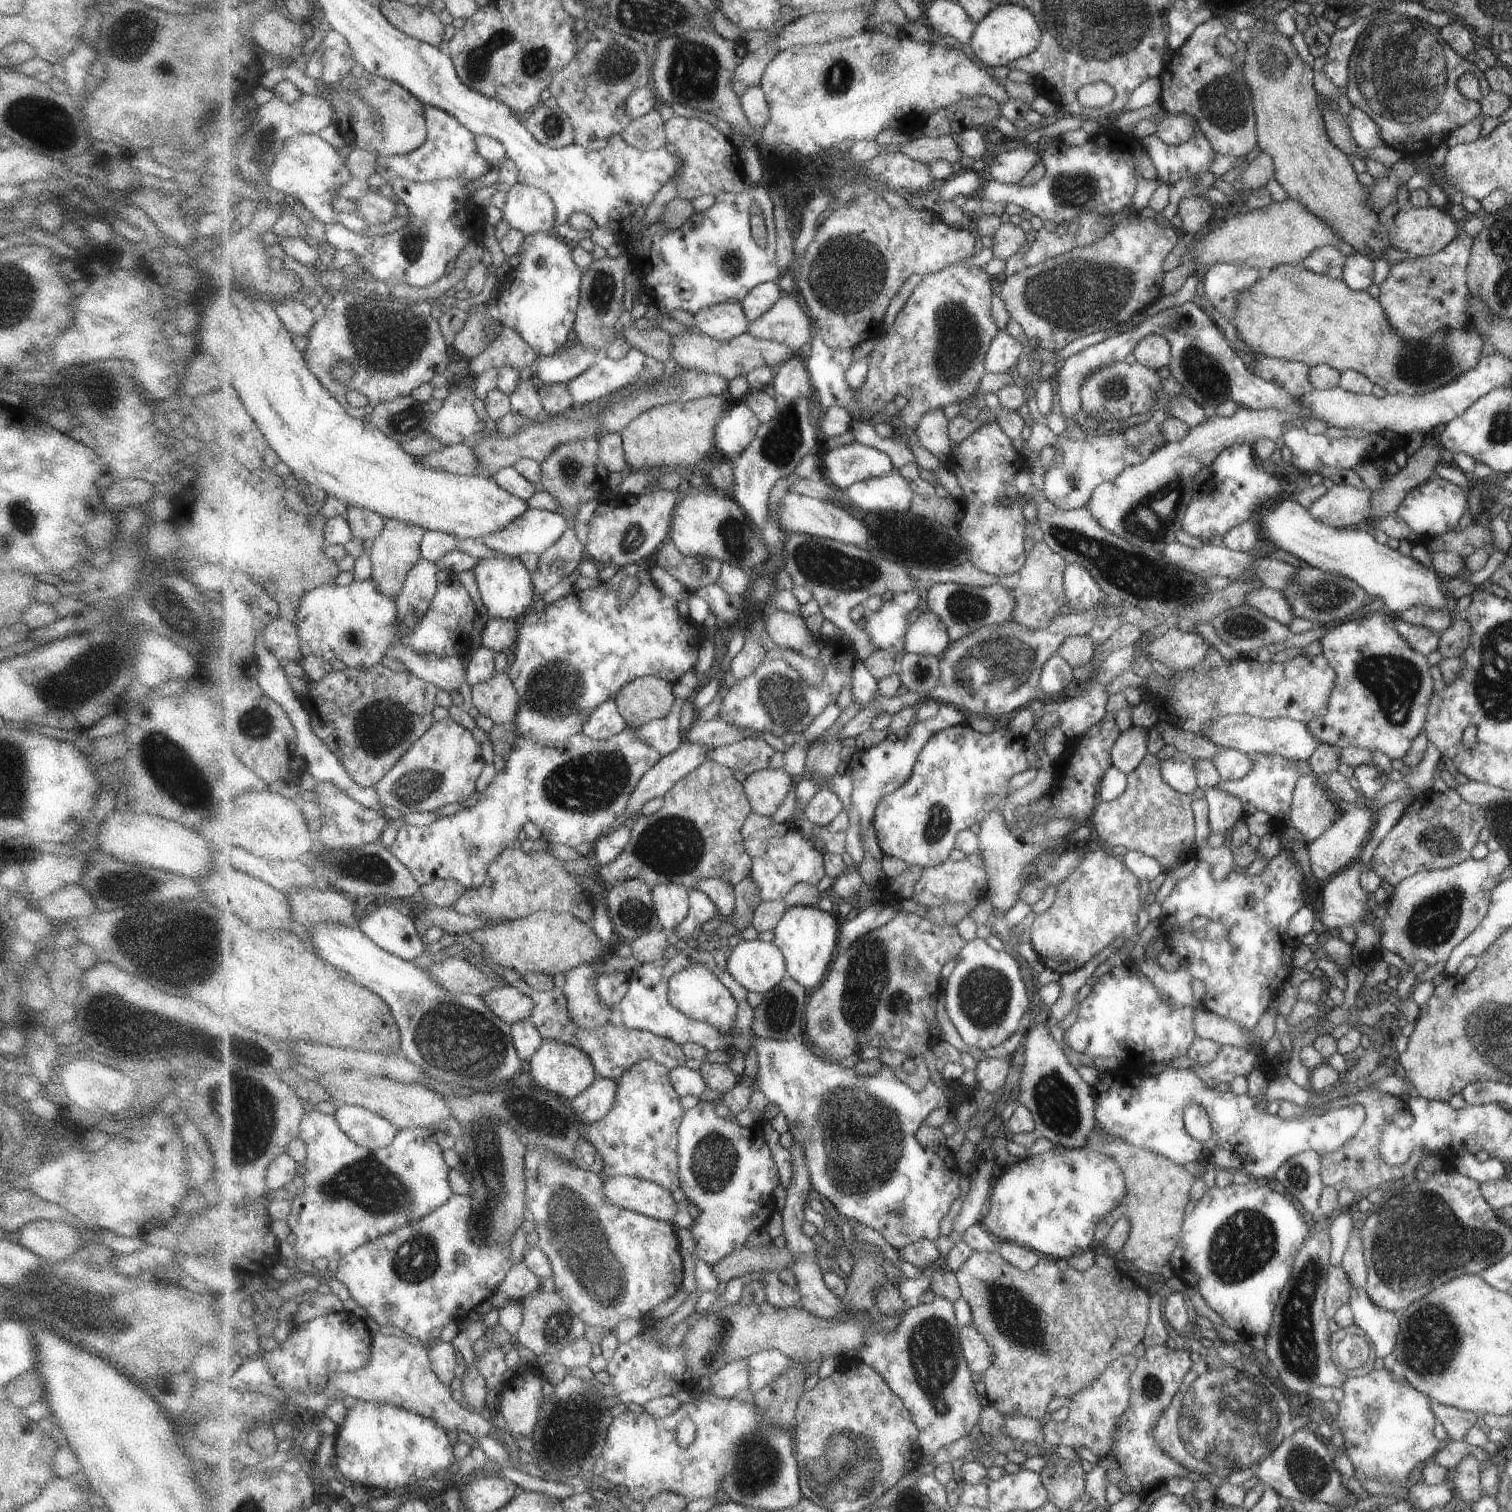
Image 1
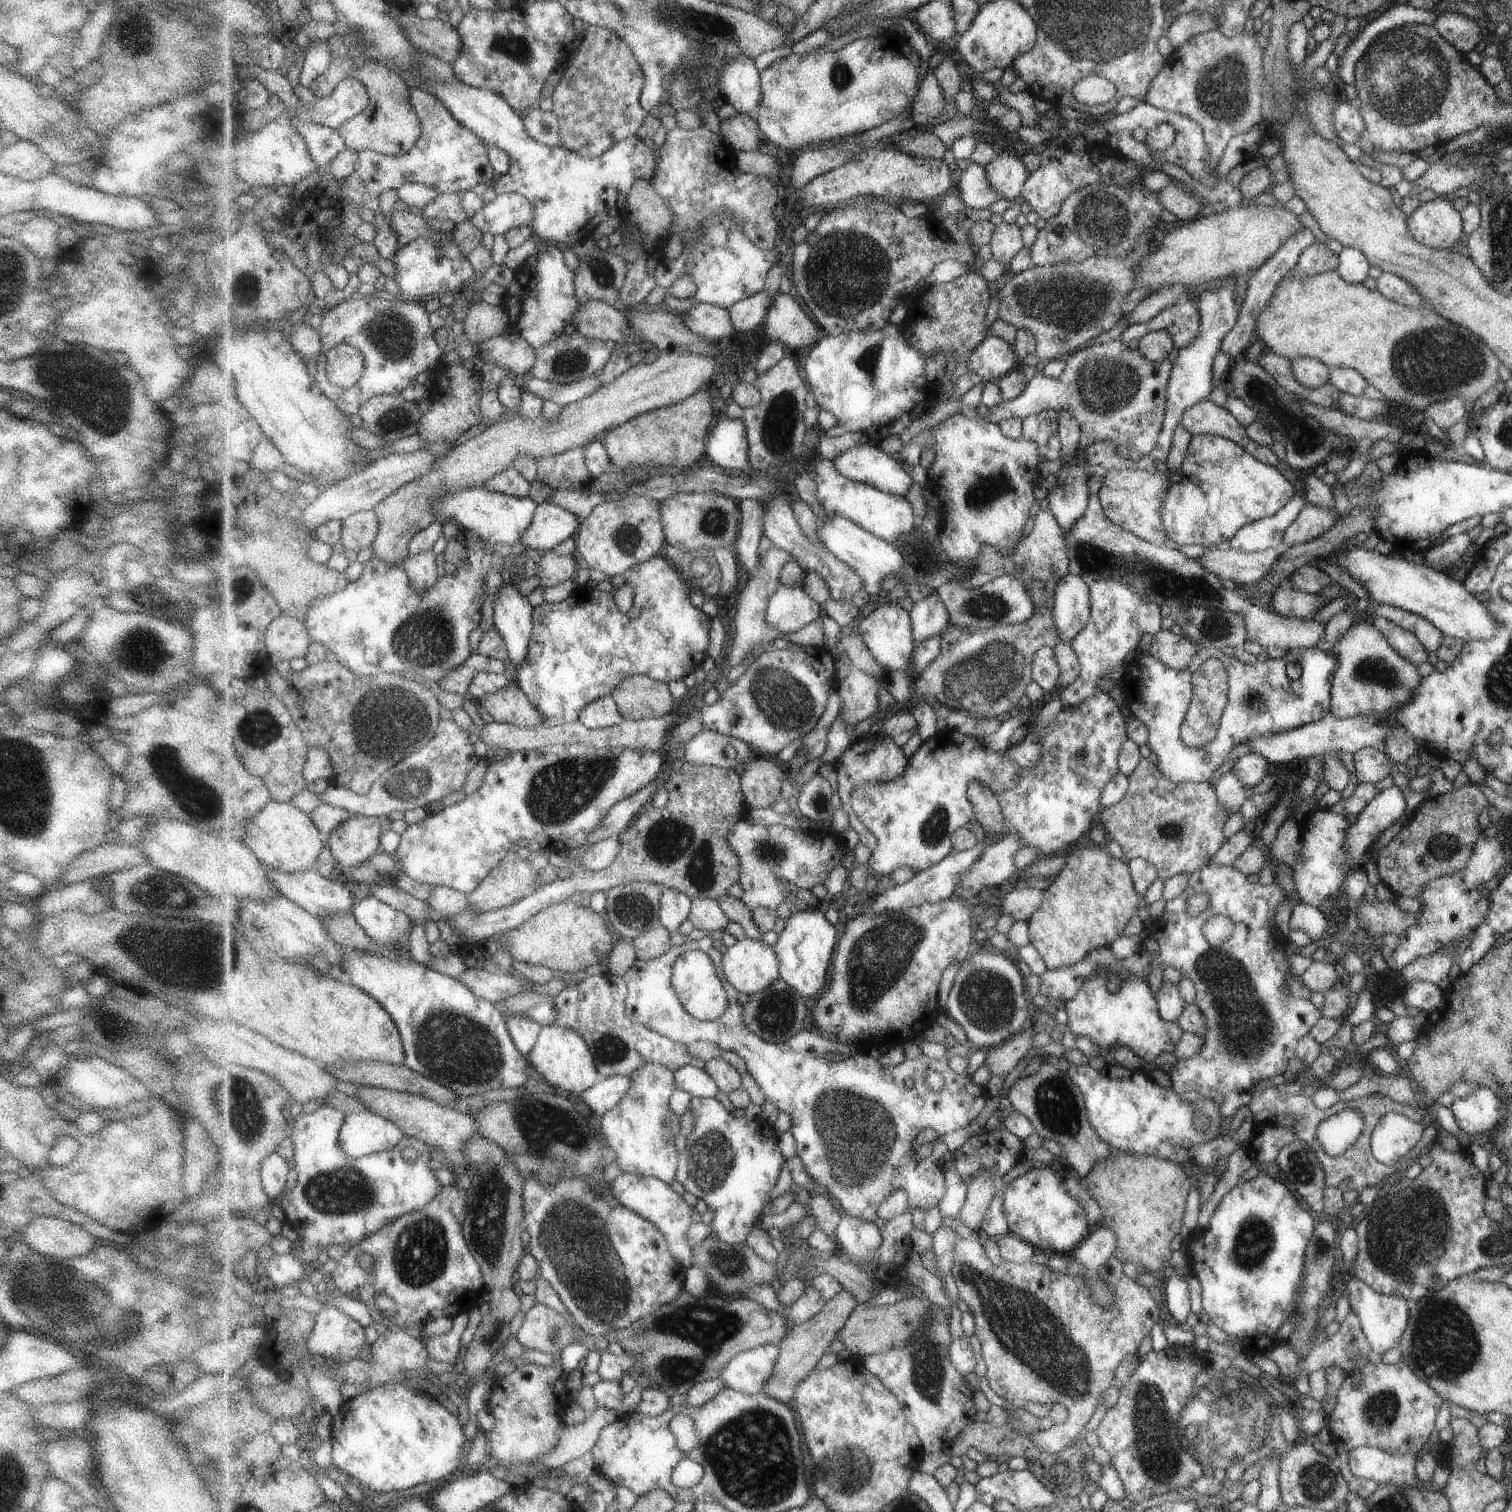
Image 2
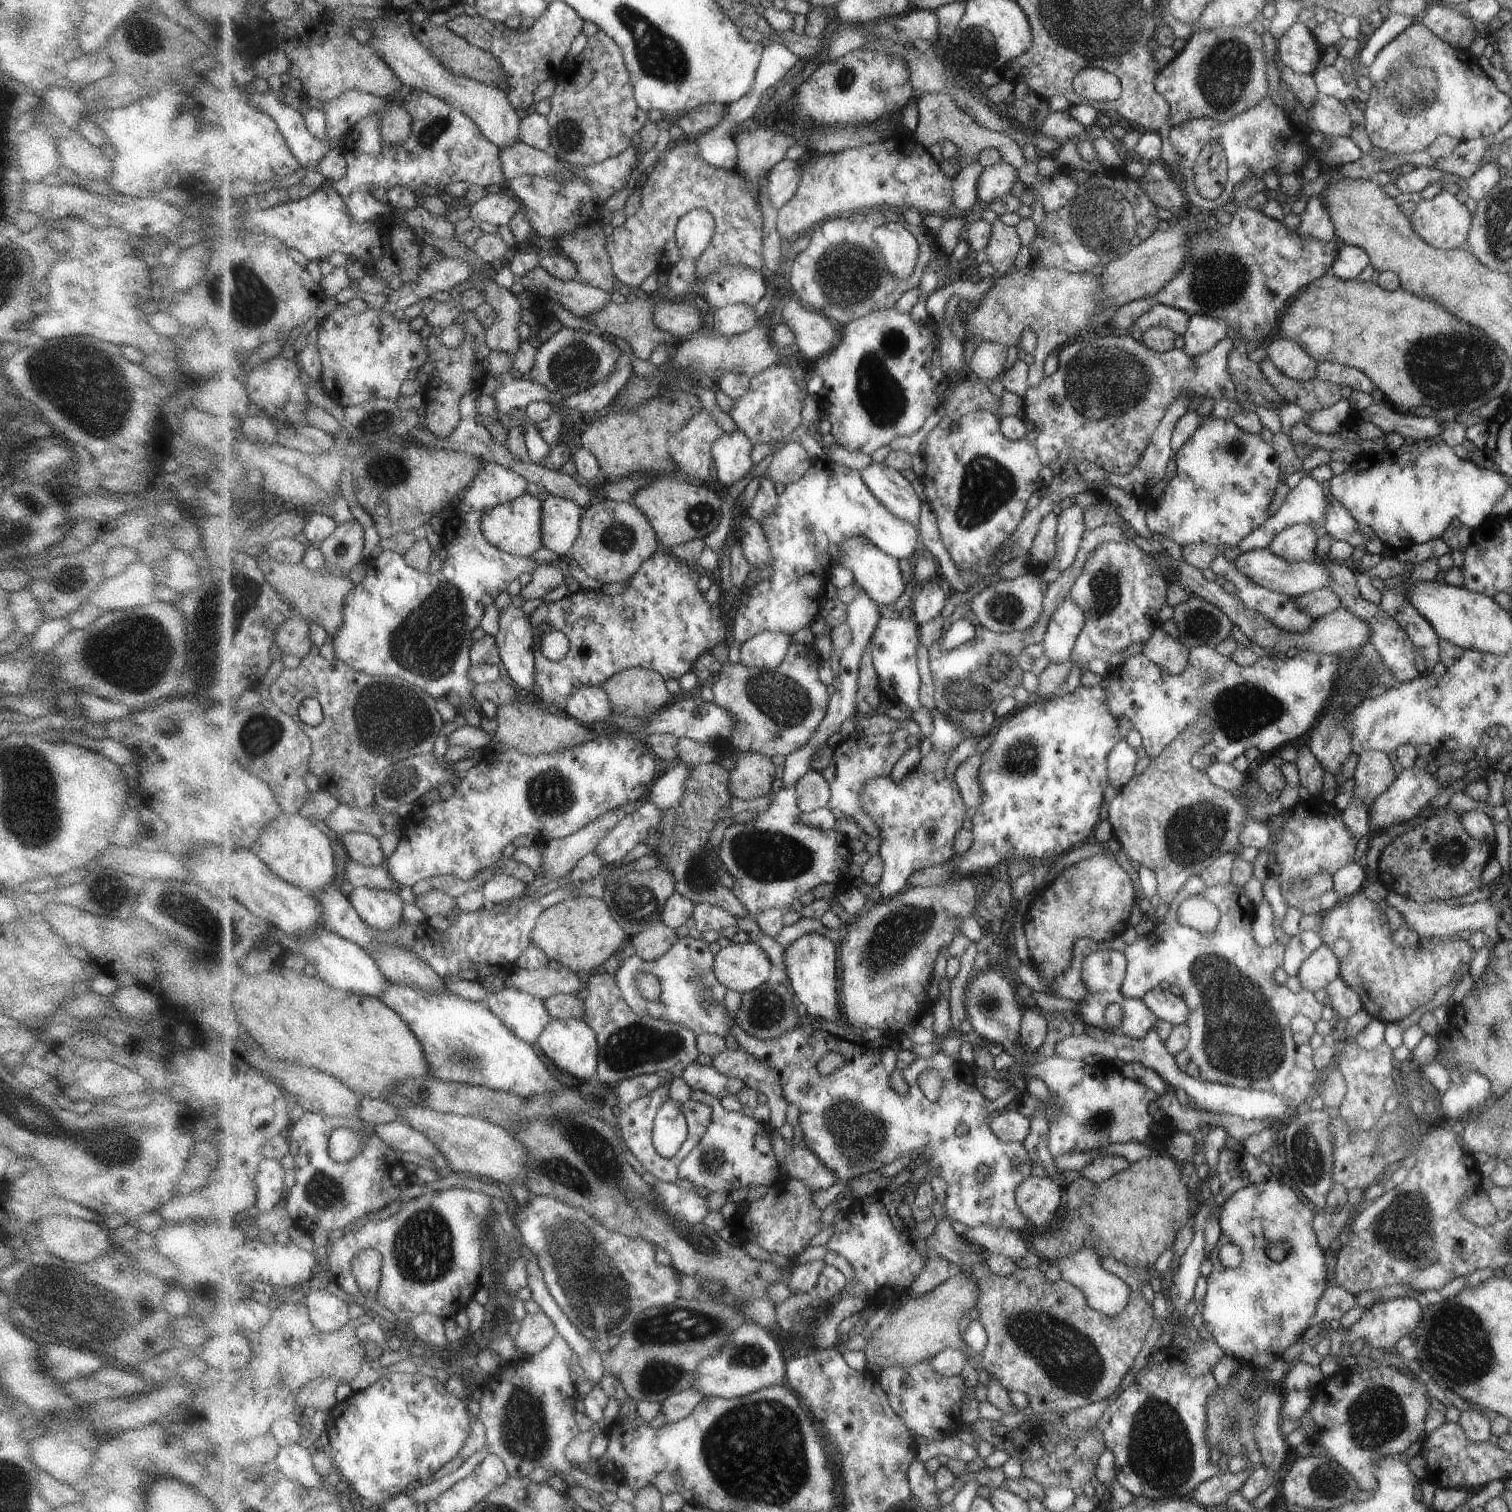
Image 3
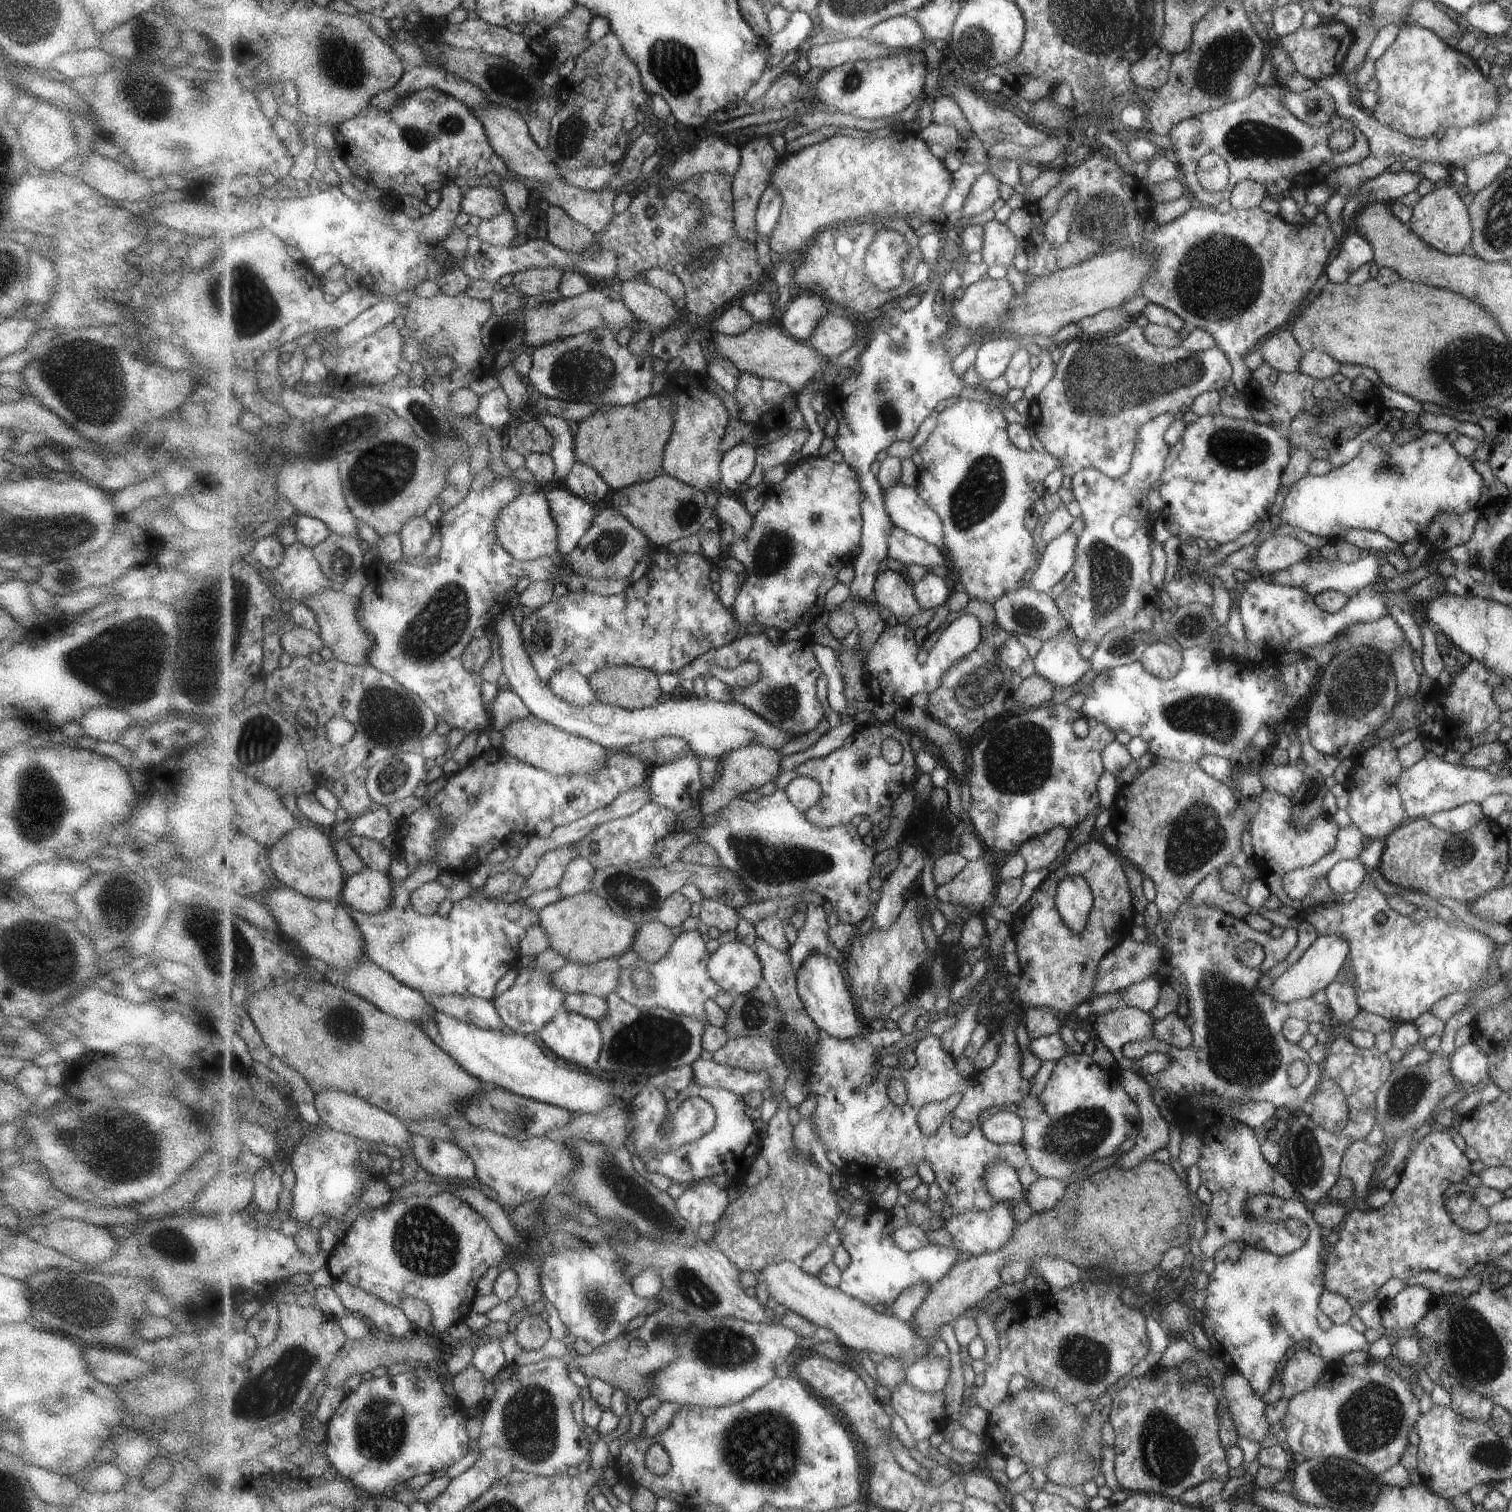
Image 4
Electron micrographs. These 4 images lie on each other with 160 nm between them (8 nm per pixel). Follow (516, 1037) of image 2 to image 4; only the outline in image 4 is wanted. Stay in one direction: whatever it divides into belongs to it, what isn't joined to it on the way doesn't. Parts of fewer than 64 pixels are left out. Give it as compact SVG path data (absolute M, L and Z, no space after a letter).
M525 967L519 971L516 982L498 998L494 998L494 1004L512 1032L533 1037L564 1009L566 1000L566 992L555 986L553 972Z

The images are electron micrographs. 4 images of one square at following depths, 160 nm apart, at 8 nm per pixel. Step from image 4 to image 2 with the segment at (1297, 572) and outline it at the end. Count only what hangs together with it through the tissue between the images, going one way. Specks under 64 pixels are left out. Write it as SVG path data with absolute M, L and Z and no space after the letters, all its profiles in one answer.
M1213 547L1213 550L1207 550L1196 558L1196 562L1215 576L1233 581L1236 586L1248 586L1269 574L1277 558L1280 558L1280 555L1275 547L1250 552L1233 548L1219 550Z

